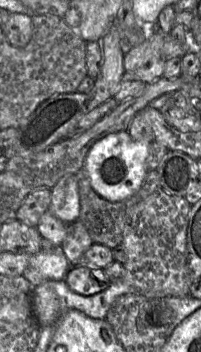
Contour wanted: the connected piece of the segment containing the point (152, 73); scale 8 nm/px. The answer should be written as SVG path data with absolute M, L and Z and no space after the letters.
M156 31L125 53L123 57L125 72L137 75L146 83L152 83L163 77L167 60L162 56L165 34L168 33Z

